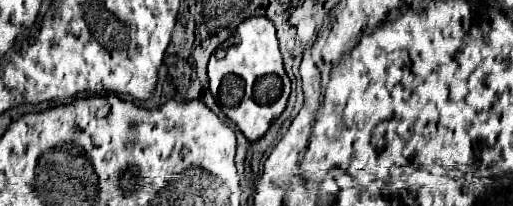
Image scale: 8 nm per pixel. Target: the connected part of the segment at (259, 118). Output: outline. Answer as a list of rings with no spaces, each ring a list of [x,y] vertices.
[[[253,16],[253,18],[247,18],[245,22],[241,22],[241,26],[235,30],[235,34],[229,40],[225,40],[217,48],[217,52],[213,52],[213,56],[209,60],[209,82],[211,82],[211,94],[219,102],[223,114],[241,130],[241,134],[249,142],[261,140],[265,136],[265,132],[269,130],[269,126],[285,110],[289,90],[291,90],[291,80],[287,78],[287,74],[283,70],[283,58],[279,52],[273,22],[269,18],[259,18],[259,16]]]

